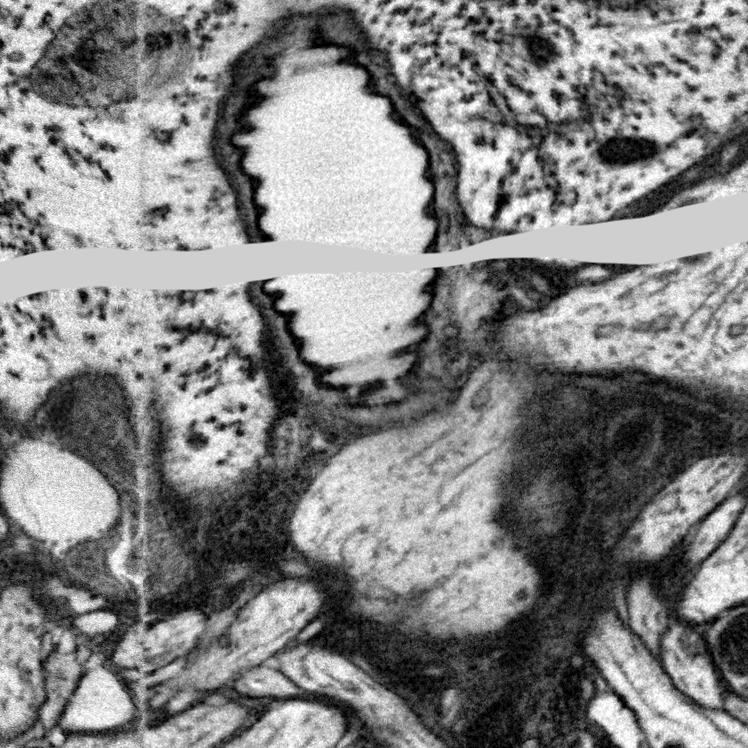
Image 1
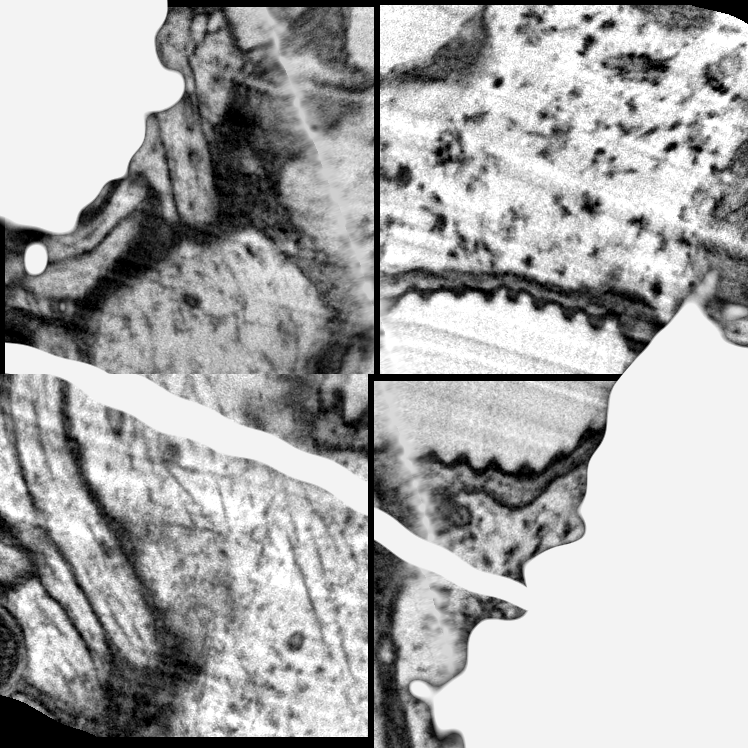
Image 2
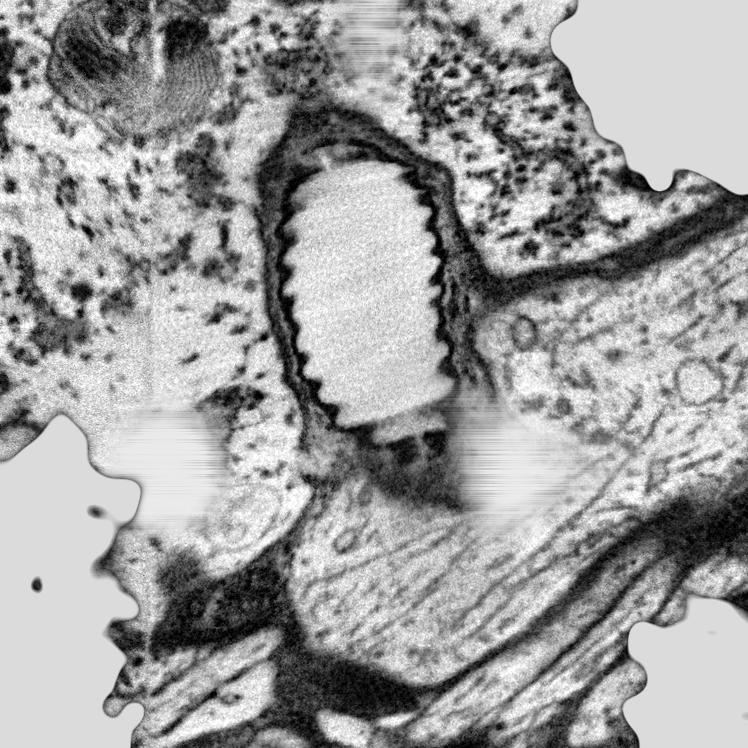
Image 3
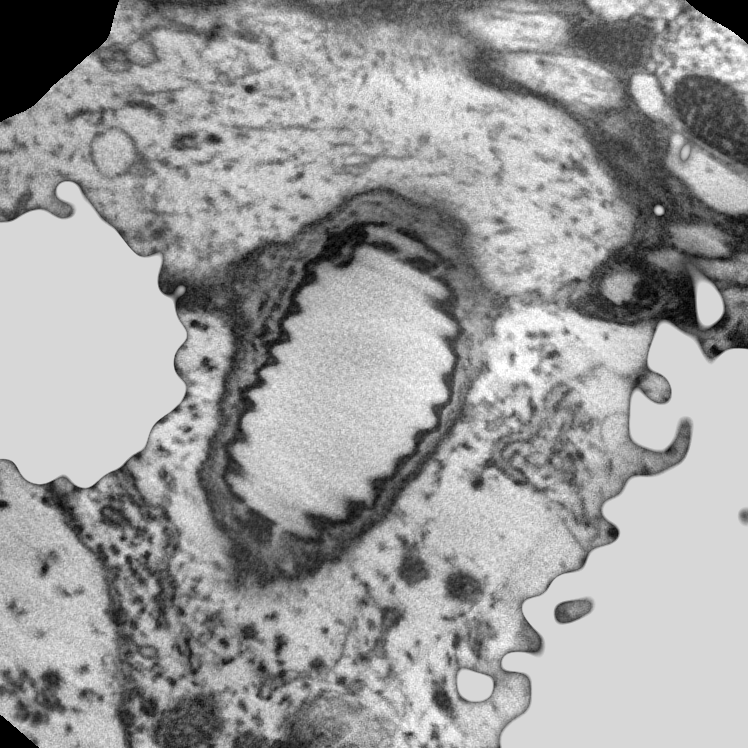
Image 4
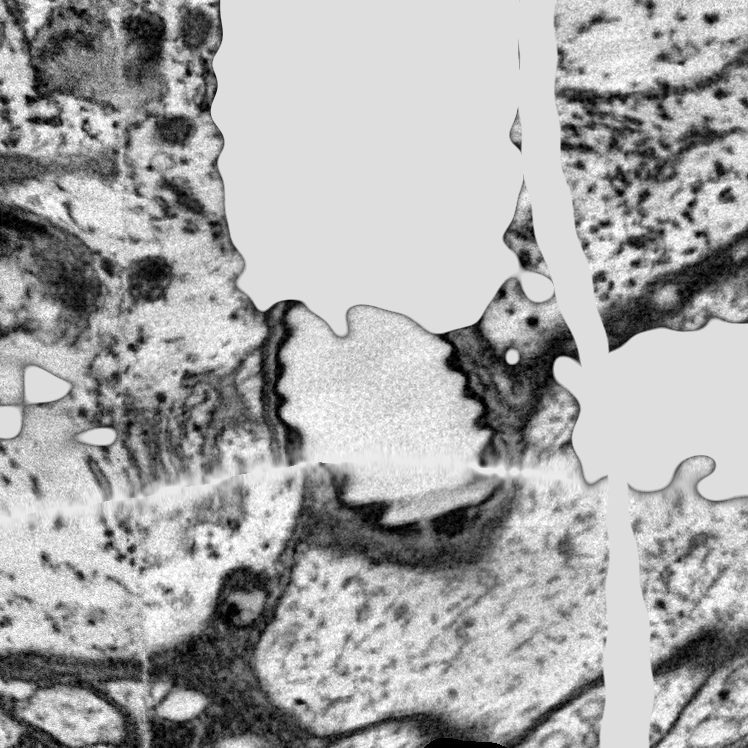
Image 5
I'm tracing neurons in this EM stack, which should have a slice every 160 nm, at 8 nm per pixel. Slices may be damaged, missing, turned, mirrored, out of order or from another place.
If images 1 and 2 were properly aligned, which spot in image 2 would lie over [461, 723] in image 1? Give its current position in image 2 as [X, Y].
[41, 338]

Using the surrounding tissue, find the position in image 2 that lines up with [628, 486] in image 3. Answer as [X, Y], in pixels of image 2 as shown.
[169, 591]

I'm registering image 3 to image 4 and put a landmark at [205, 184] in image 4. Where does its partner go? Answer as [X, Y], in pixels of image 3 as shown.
[619, 411]

